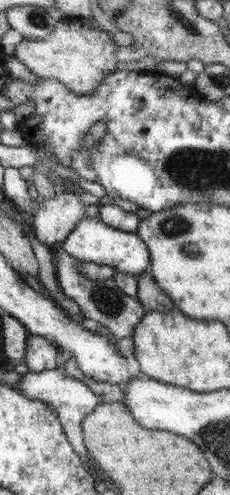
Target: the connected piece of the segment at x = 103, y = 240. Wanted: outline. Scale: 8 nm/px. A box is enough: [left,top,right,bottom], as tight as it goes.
[62,218,151,277]

